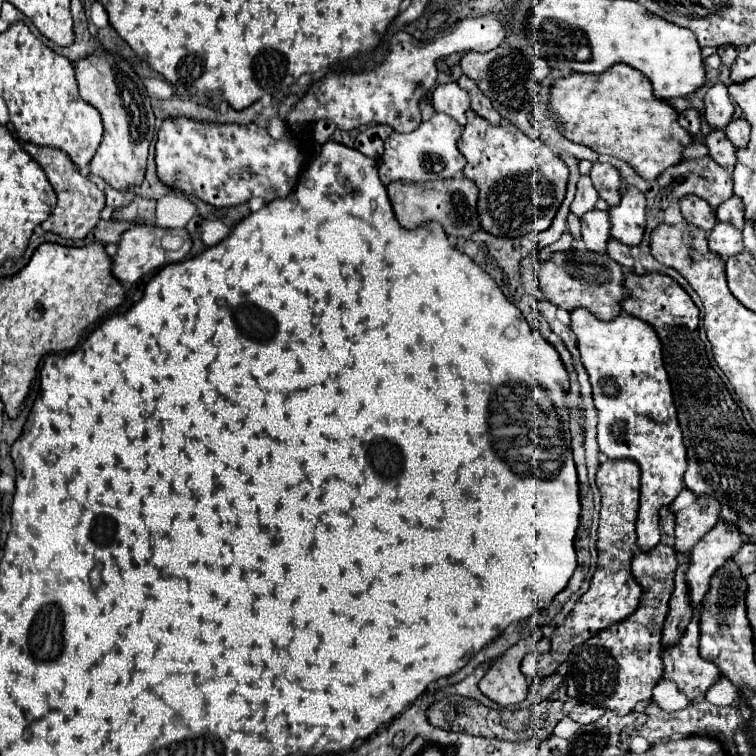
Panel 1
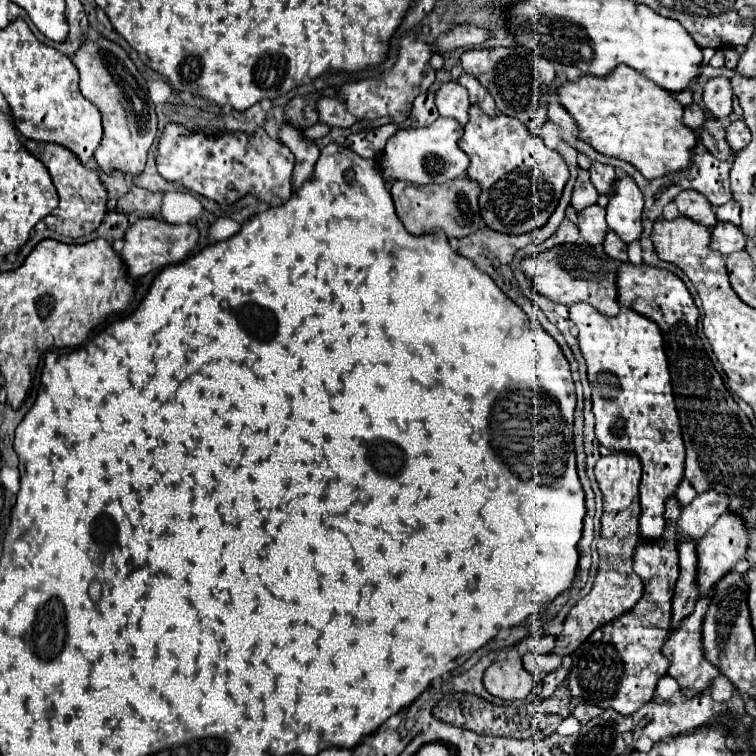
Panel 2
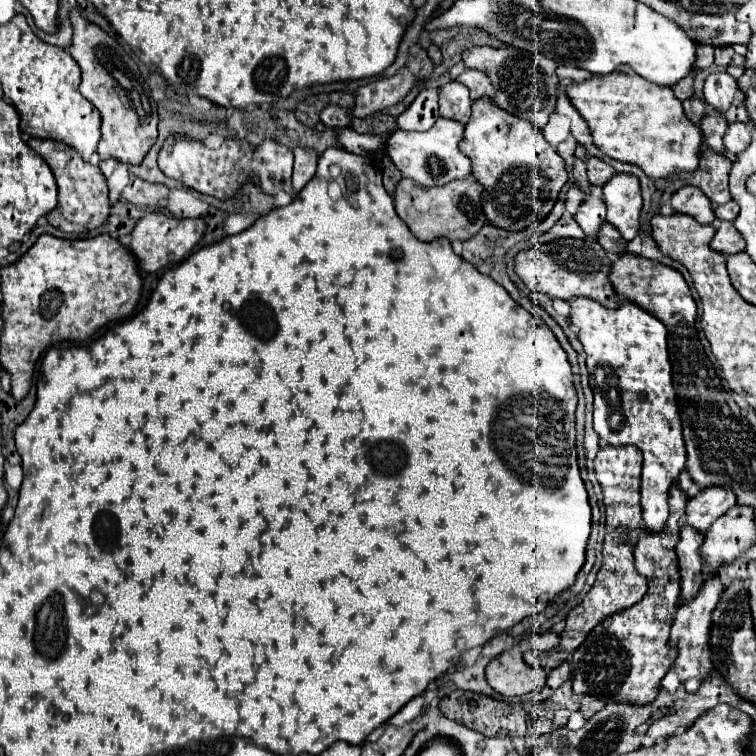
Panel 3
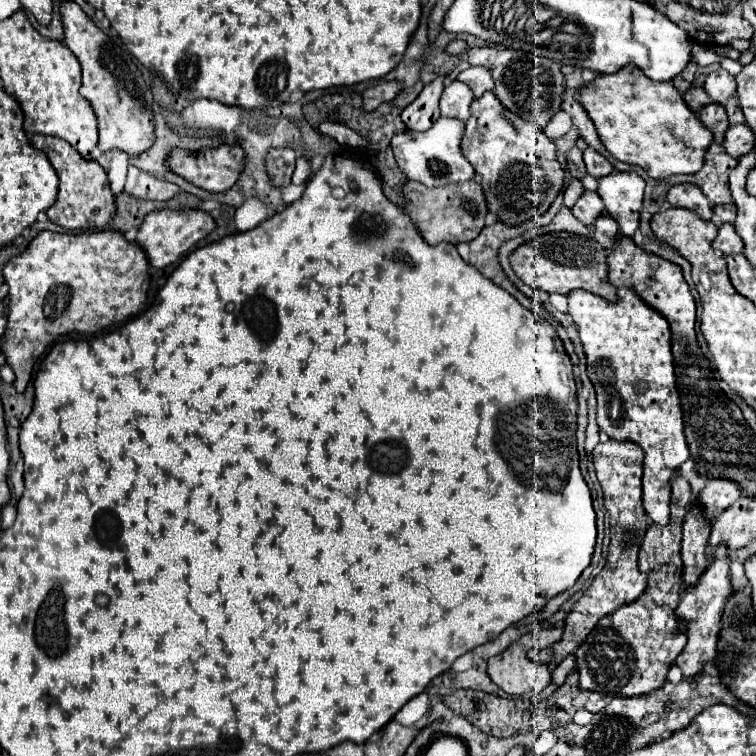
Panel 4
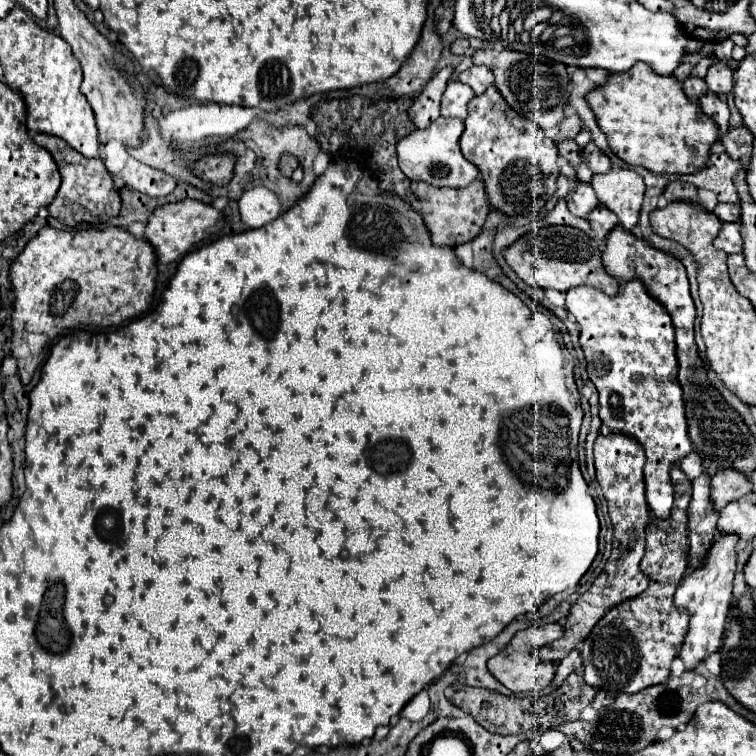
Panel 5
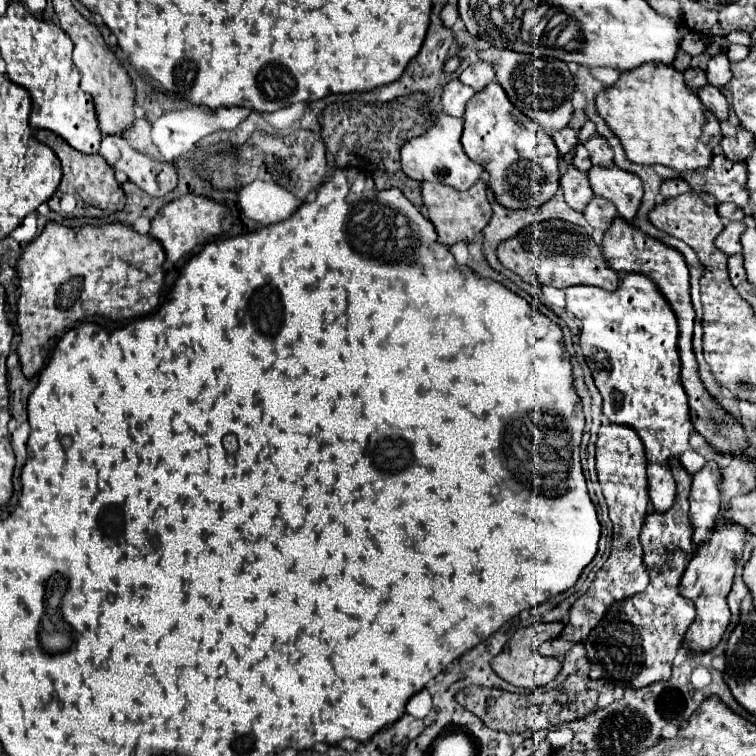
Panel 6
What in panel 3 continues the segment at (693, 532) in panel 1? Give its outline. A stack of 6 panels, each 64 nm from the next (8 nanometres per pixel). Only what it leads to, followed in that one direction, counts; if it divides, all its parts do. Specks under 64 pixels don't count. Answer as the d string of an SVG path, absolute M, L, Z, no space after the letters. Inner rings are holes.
M708 486L700 490L698 496L688 500L686 522L700 532L706 532L710 524L722 516L732 504L736 504L736 494L722 486Z

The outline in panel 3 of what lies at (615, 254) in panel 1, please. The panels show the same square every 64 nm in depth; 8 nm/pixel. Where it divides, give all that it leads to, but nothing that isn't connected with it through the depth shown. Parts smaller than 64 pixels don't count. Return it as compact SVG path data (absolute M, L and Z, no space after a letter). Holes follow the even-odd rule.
M602 224L598 230L598 244L612 254L622 254L626 250L626 242L620 240L620 232L616 232L616 228L612 228L612 224Z

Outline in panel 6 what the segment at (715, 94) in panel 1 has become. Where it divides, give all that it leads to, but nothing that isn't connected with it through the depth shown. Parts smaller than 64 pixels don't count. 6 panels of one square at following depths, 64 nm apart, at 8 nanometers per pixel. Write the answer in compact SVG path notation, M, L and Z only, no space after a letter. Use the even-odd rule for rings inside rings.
M724 52L716 54L710 58L708 68L706 68L706 76L708 76L708 84L716 86L716 88L724 88L730 82L730 60Z

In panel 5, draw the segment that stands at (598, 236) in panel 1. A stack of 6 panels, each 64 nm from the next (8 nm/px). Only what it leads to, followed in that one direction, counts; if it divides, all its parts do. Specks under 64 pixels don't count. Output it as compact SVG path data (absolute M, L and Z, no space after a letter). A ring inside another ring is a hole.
M582 180L574 182L574 190L566 194L566 202L568 202L570 212L580 216L580 218L586 218L588 212L592 208L596 208L596 204L598 204L596 194L592 192L592 186L588 182L582 182Z

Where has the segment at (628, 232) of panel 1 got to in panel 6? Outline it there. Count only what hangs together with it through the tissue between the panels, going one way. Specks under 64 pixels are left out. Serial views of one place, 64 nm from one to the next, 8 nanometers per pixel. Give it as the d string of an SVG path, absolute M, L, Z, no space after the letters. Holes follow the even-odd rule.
M592 166L588 170L590 186L592 192L598 196L604 196L612 200L618 208L618 214L632 222L632 218L638 212L640 200L642 200L642 182L636 174L624 172L618 166L602 168L602 166Z

